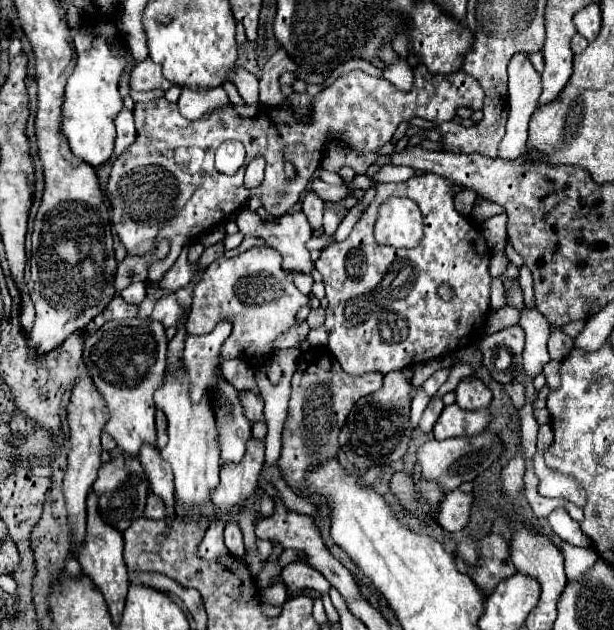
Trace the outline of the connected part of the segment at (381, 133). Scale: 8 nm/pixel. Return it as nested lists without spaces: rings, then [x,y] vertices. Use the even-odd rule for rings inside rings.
[[[420,63],[414,69],[414,87],[410,93],[402,93],[386,79],[372,77],[358,69],[338,77],[330,87],[316,95],[312,117],[306,125],[298,123],[294,113],[282,107],[228,105],[220,111],[208,111],[204,119],[192,123],[178,113],[176,103],[170,103],[164,97],[136,103],[136,141],[114,161],[106,185],[112,203],[114,231],[128,255],[146,255],[160,241],[158,237],[170,239],[172,249],[168,259],[150,265],[150,283],[158,285],[188,241],[200,239],[216,225],[228,223],[236,209],[246,205],[248,199],[260,197],[270,215],[286,215],[306,191],[330,137],[342,133],[352,143],[352,151],[370,153],[386,145],[404,121],[414,117],[432,123],[452,121],[460,107],[478,111],[482,109],[482,101],[484,91],[474,77],[464,71],[450,75],[430,73],[426,65]],[[224,141],[242,141],[248,163],[254,155],[264,157],[264,181],[258,189],[244,187],[246,165],[230,177],[216,171],[214,153]],[[284,161],[294,165],[294,179],[286,179]]]

